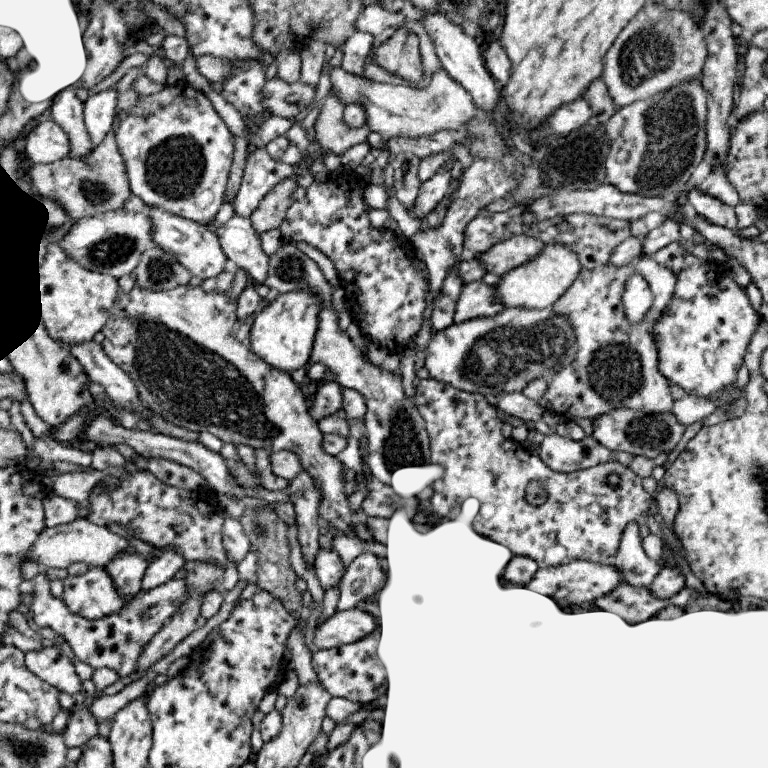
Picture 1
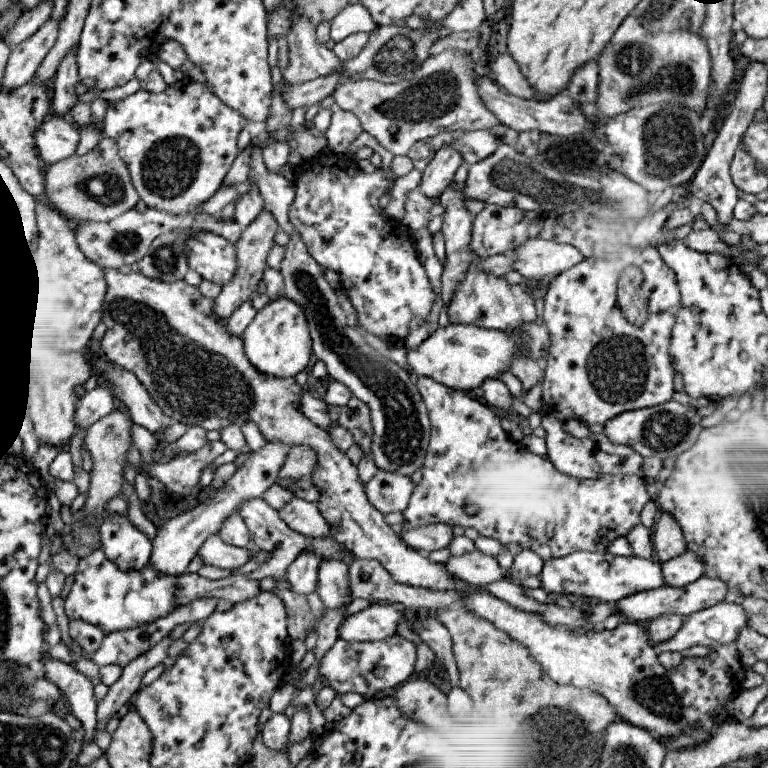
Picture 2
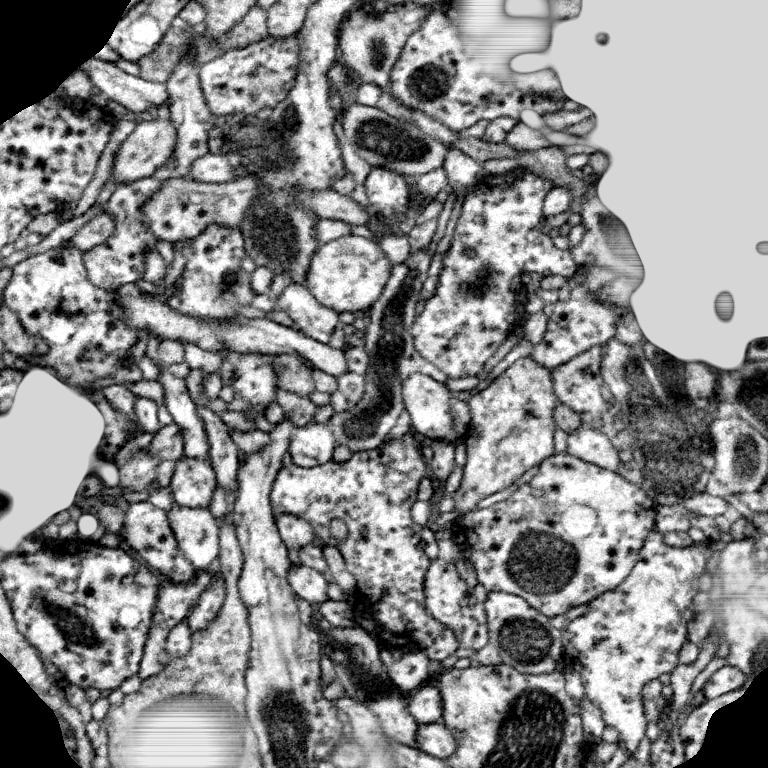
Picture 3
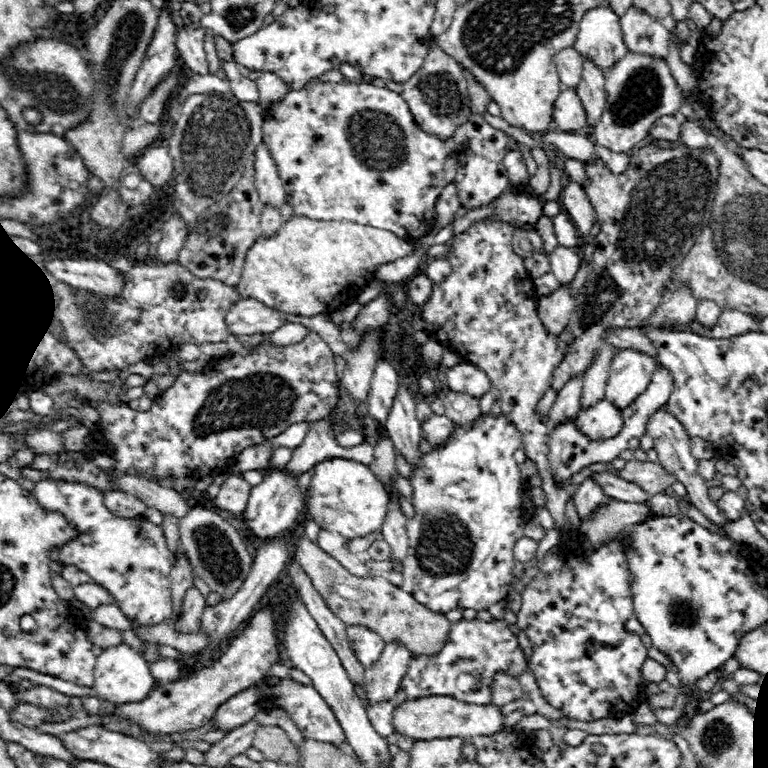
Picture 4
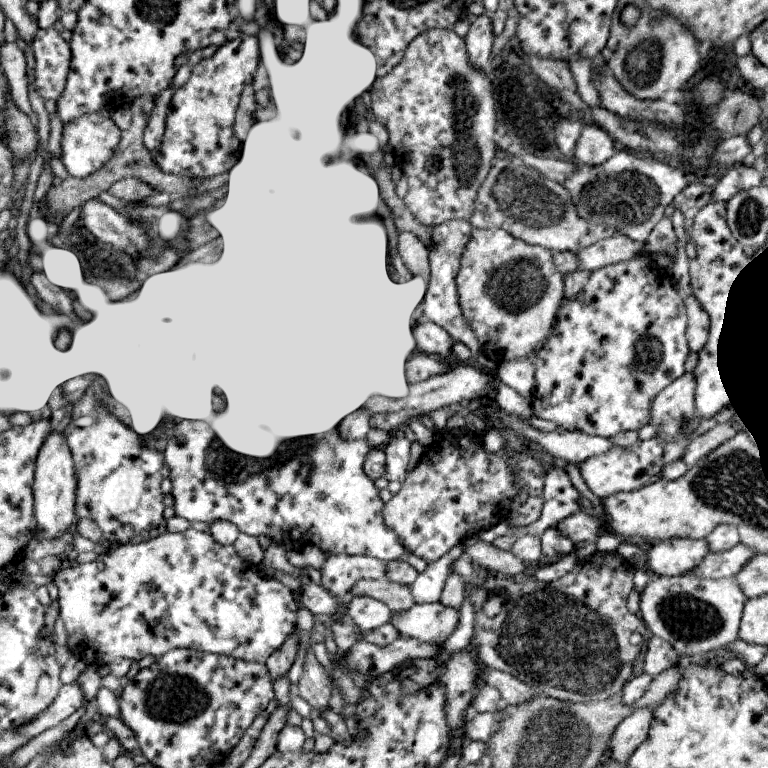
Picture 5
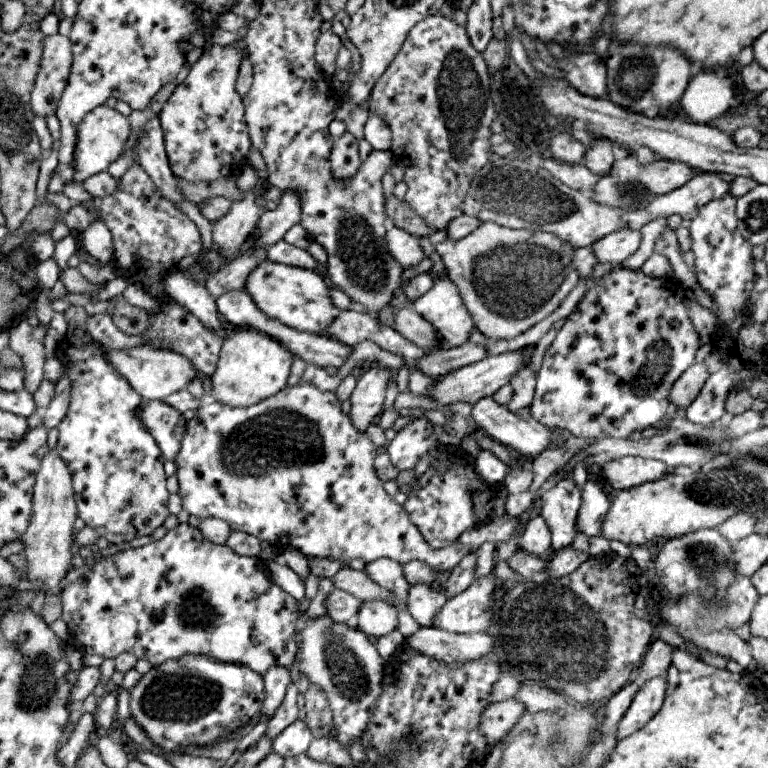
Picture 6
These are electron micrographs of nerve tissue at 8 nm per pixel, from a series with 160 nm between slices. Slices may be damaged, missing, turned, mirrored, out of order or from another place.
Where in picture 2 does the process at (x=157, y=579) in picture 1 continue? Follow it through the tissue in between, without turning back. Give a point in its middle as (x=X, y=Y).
(x=176, y=542)

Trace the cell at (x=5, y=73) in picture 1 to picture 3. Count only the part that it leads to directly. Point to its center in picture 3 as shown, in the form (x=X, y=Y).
(x=278, y=234)

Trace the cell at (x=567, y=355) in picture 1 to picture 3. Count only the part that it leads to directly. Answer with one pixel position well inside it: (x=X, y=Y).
(x=434, y=414)

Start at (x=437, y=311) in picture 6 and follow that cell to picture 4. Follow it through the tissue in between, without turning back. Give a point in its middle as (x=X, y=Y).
(x=249, y=317)

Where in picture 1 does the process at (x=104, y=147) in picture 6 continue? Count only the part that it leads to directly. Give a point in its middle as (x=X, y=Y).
(x=49, y=143)

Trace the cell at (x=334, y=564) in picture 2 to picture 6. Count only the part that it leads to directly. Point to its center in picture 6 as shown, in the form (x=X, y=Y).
(x=374, y=618)

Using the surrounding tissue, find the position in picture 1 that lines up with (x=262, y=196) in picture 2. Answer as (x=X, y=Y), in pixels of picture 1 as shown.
(x=262, y=196)

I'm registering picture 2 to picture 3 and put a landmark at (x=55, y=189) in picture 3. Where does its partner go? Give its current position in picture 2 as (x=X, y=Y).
(x=30, y=529)

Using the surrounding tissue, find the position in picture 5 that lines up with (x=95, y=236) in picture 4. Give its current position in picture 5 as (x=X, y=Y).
(x=514, y=86)

